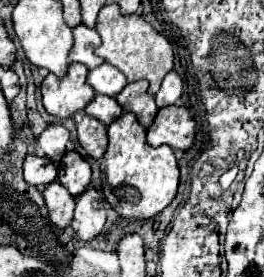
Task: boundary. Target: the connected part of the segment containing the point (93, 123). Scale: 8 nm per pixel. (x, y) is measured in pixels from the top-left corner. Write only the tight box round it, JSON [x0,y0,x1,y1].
[73,112,107,158]

